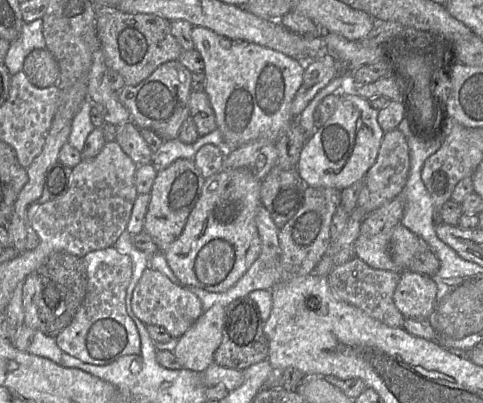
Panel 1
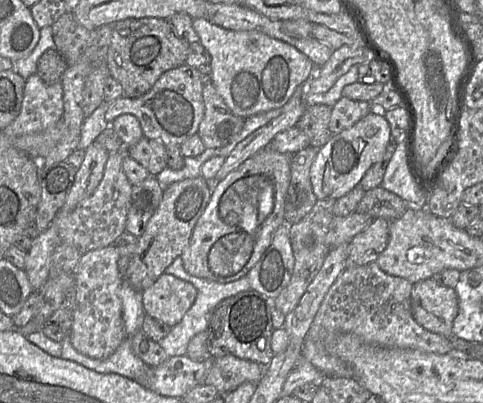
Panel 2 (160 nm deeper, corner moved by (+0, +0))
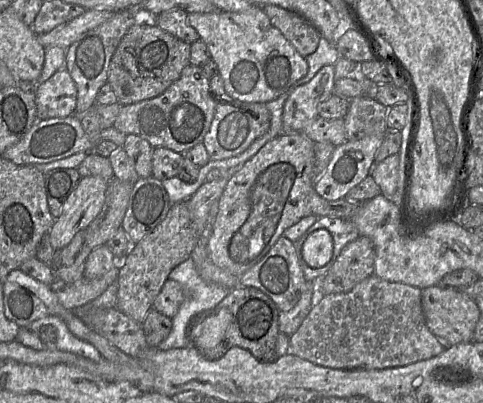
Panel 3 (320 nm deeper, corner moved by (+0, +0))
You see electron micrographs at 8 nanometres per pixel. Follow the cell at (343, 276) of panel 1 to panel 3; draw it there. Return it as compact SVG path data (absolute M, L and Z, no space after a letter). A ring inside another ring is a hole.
M375 274L346 293L325 295L314 305L299 329L290 336L290 353L316 365L334 369L385 369L407 366L446 349L428 328L422 308L422 289L389 282Z

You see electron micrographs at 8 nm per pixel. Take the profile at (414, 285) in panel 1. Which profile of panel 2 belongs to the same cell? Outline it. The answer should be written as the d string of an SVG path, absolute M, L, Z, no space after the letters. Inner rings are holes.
M433 278L413 284L411 308L414 319L424 329L450 338L459 311L458 296L453 288Z

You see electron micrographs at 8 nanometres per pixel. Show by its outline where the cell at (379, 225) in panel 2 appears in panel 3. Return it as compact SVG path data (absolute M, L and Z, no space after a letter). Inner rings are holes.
M360 235L342 249L332 267L318 280L318 291L323 295L351 291L374 274L375 259L372 240Z

